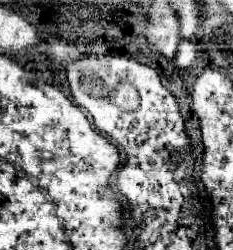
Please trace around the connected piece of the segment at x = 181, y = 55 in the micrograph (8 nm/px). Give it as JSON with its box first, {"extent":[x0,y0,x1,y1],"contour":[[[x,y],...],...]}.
{"extent":[174,40,198,68],"contour":[[[180,40],[180,46],[178,46],[174,62],[176,62],[178,68],[190,68],[194,64],[196,56],[198,56],[196,42],[192,42],[192,40]]]}

